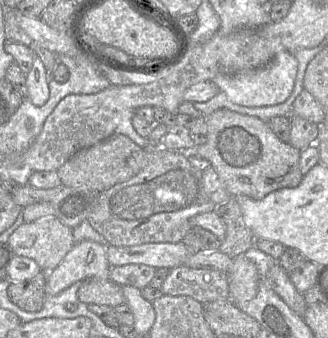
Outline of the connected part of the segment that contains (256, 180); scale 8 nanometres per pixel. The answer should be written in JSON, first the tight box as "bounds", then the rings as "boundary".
{"bounds":[191,108,301,200],"boundary":[[[221,108],[207,116],[206,123],[206,142],[191,152],[209,161],[232,197],[261,200],[272,191],[294,188],[301,182],[300,150],[282,142],[267,122]]]}

